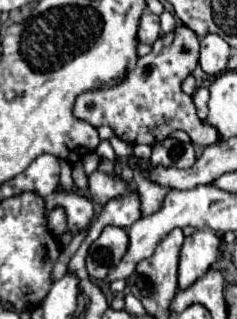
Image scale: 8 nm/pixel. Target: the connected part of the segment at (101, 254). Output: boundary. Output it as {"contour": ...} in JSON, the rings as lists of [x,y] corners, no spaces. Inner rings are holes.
{"contour":[[[106,227],[102,235],[90,245],[86,269],[90,279],[102,281],[112,265],[118,265],[128,249],[128,235],[120,227]]]}

